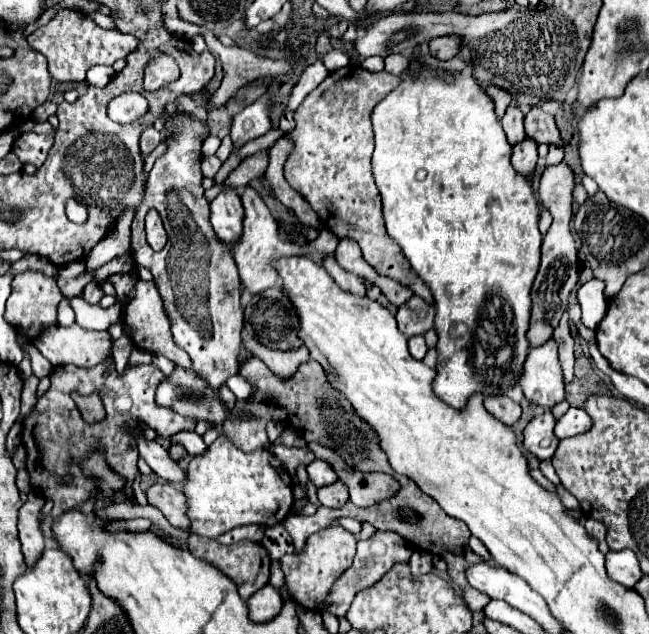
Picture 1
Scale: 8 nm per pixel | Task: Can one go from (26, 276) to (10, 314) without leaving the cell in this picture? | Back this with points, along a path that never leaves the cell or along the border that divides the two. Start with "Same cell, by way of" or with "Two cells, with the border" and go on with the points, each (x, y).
Same cell, by way of (19, 305)

